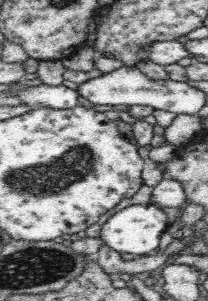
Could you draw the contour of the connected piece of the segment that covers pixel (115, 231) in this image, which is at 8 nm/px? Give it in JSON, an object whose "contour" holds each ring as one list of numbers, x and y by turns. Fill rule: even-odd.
{"contour":[[150,203,148,205,131,205,117,211,101,226,100,239,110,249,119,254,133,254,148,256,155,253,160,247,160,238,168,227,168,214,160,207]]}

